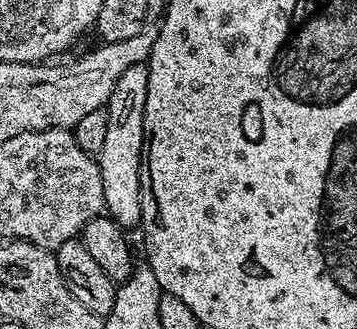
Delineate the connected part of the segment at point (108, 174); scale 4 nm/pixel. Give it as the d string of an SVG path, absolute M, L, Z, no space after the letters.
M139 62L122 72L108 97L106 107L106 141L98 155L102 176L102 196L107 217L115 220L121 228L140 226L140 168L144 157L144 109L148 67Z

